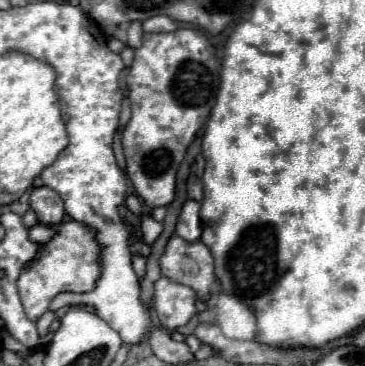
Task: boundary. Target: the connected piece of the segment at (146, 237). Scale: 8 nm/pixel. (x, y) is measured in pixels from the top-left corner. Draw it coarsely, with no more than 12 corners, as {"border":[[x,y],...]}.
{"border":[[151,216],[141,218],[144,242],[152,245],[162,232],[162,224]]}

